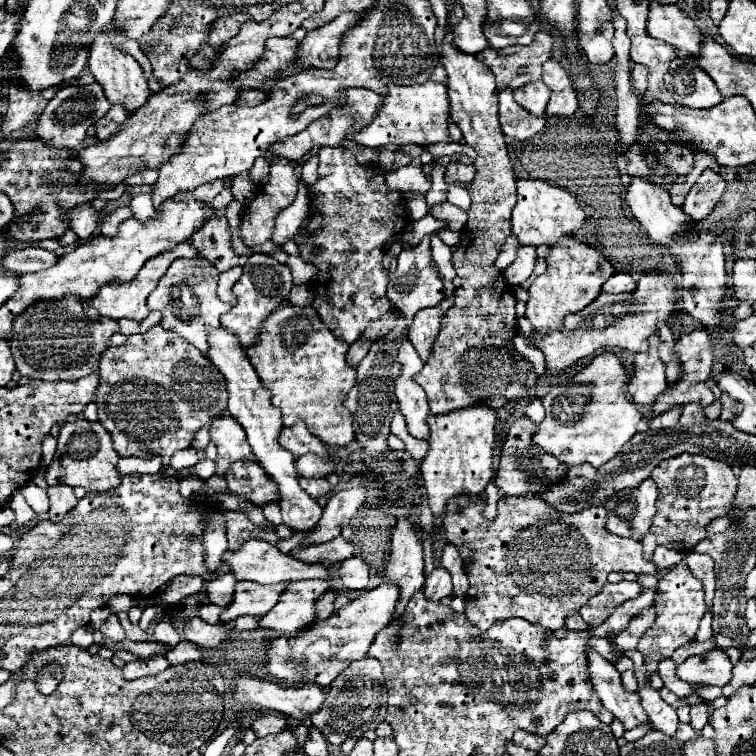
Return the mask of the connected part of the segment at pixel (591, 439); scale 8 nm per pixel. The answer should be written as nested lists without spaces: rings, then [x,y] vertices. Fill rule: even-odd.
[[[613,352],[595,356],[589,366],[573,378],[551,386],[549,394],[541,398],[547,416],[539,424],[531,444],[567,466],[591,464],[597,468],[609,462],[631,440],[641,420],[637,406],[627,398],[627,382],[629,374]]]

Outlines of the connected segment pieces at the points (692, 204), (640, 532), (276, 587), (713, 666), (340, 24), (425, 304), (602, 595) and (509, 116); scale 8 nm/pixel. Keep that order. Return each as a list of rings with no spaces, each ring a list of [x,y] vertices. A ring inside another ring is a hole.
[[[705,170],[699,176],[699,180],[693,184],[693,188],[687,194],[681,210],[685,214],[689,214],[695,222],[703,220],[705,216],[709,216],[709,212],[719,202],[725,186],[727,186],[727,182],[725,182],[725,178],[721,174],[717,174],[713,170]]]
[[[651,478],[643,480],[637,488],[619,492],[605,502],[609,512],[605,528],[617,536],[641,540],[657,514],[657,486]]]
[[[237,582],[233,604],[223,610],[221,622],[231,622],[239,616],[249,614],[267,614],[279,600],[287,584],[255,584],[255,582]]]
[[[711,650],[701,656],[691,656],[677,666],[677,676],[689,684],[715,684],[727,686],[731,680],[733,664],[723,650]]]
[[[343,12],[339,18],[307,32],[297,48],[297,70],[303,68],[333,68],[339,60],[339,44],[347,28],[359,22],[359,14]]]
[[[429,236],[423,238],[423,242],[415,248],[405,248],[399,258],[397,258],[397,268],[393,274],[389,274],[389,284],[387,284],[387,298],[405,320],[411,320],[419,310],[431,308],[439,304],[445,298],[443,282],[439,278],[439,272],[435,270],[431,262],[431,246],[429,246]]]
[[[617,582],[617,584],[605,584],[603,590],[599,594],[595,594],[587,604],[583,604],[583,608],[579,610],[583,620],[589,624],[589,628],[597,628],[599,624],[603,624],[603,620],[607,620],[607,616],[625,600],[639,596],[641,592],[641,584],[639,582]]]
[[[509,88],[499,94],[499,120],[503,134],[517,140],[529,140],[545,128],[545,118],[531,116],[527,110],[523,110],[513,100],[513,92]]]

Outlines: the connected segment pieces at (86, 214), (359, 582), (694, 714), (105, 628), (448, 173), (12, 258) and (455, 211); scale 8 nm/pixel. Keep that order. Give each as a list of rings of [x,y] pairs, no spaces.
[[[79,204],[75,208],[69,208],[65,212],[65,218],[69,218],[67,226],[77,234],[79,240],[89,240],[97,228],[99,212],[95,212],[89,204]]]
[[[353,556],[345,562],[341,562],[341,566],[337,568],[337,578],[341,580],[341,588],[345,590],[365,590],[369,588],[369,564],[363,562],[363,558]]]
[[[695,704],[691,706],[691,726],[695,730],[701,730],[705,724],[707,724],[707,718],[709,718],[709,712],[707,712],[707,706],[705,704]]]
[[[111,614],[111,616],[107,618],[107,622],[99,628],[99,632],[101,632],[103,636],[111,638],[113,642],[123,642],[123,640],[125,640],[125,632],[123,632],[123,628],[121,628],[121,624],[119,624],[119,618],[117,618],[115,614]]]
[[[451,162],[445,168],[445,182],[447,184],[459,184],[467,188],[471,180],[475,178],[475,166],[473,164],[463,164],[463,162]]]
[[[21,248],[21,250],[11,250],[3,258],[3,268],[11,268],[11,272],[39,272],[45,268],[51,268],[55,264],[57,256],[49,250],[41,248]]]
[[[443,202],[443,204],[437,204],[431,208],[431,214],[441,220],[441,222],[447,222],[451,230],[457,230],[461,232],[461,228],[465,226],[467,222],[467,212],[463,212],[461,208],[449,204],[449,202]]]

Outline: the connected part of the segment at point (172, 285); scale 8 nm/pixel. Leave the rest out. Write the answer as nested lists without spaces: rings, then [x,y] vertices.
[[[201,256],[195,258],[179,258],[175,264],[169,266],[167,274],[159,280],[159,286],[149,294],[147,306],[151,310],[161,310],[163,328],[171,328],[179,332],[185,340],[197,342],[197,348],[201,352],[207,352],[207,326],[219,326],[221,314],[231,310],[231,304],[225,304],[217,296],[217,278],[219,272],[217,268],[209,262],[203,260]]]

